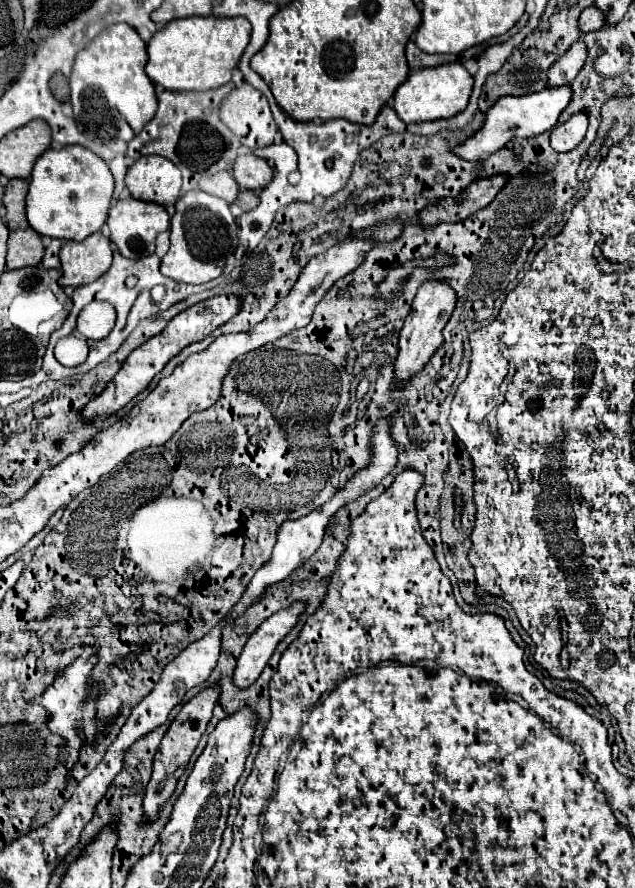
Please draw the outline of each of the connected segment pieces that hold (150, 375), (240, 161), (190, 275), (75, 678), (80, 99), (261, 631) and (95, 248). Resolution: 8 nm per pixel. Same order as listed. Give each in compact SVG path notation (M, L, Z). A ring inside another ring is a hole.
M230 293L230 295L216 295L216 297L212 297L212 299L200 301L200 303L192 305L192 307L188 307L186 311L178 313L178 315L166 325L166 329L164 329L160 335L148 339L142 347L138 347L138 349L134 349L134 351L130 353L130 357L124 361L122 369L120 369L120 371L116 373L116 377L108 383L106 391L104 391L102 395L94 397L94 399L86 405L86 409L82 411L82 417L84 417L84 419L90 419L90 417L94 417L94 415L112 415L112 413L118 413L132 397L136 397L138 393L142 393L142 391L148 387L148 383L154 379L154 375L158 375L174 355L178 355L178 353L180 353L184 347L188 347L190 343L202 341L202 339L208 337L214 329L218 329L218 327L222 327L224 323L228 323L228 321L240 311L240 305L242 305L242 297Z
M254 153L238 155L232 167L232 175L240 189L264 189L272 179L272 167L266 159L256 157Z
M200 189L188 191L176 201L176 213L170 223L170 251L162 259L160 273L182 283L208 283L220 277L226 257L238 247L238 225L228 203Z
M92 655L90 659L76 659L70 667L66 667L66 671L58 673L56 681L44 691L44 695L36 697L34 703L40 703L42 707L46 707L52 715L52 719L48 721L48 727L50 731L62 735L66 739L66 747L62 749L64 753L68 753L68 759L64 761L66 767L72 769L72 765L78 761L78 751L84 743L92 743L94 741L94 733L98 733L98 727L100 723L96 721L94 713L96 713L96 703L94 701L86 701L86 695L90 691L90 673L92 673L92 667L96 663L96 657ZM76 723L84 723L84 737L80 737L76 733Z
M114 23L106 27L88 47L84 47L74 61L72 75L70 75L70 103L74 107L74 119L78 123L78 129L82 125L84 131L92 133L104 143L110 143L114 139L130 141L142 127L154 117L158 99L154 93L154 85L144 73L144 65L148 63L148 53L146 53L146 43L140 39L140 35L128 25L128 23Z
M298 601L290 607L274 613L270 619L266 619L248 639L244 645L244 651L238 659L236 671L234 671L234 683L238 687L252 685L262 669L266 667L270 655L278 647L278 643L292 631L292 627L298 623L302 609L306 609L306 603Z
M94 233L84 241L68 241L60 249L62 277L60 287L80 287L88 285L106 273L112 265L110 239L102 233Z

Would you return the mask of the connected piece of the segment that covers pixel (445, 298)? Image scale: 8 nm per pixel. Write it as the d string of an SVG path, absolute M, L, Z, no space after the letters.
M428 281L420 287L418 295L414 297L410 315L406 317L400 337L398 337L398 355L394 359L394 379L396 379L394 387L404 387L416 373L420 373L426 367L426 363L430 361L434 351L438 351L438 347L442 347L442 343L444 343L442 329L448 323L448 319L454 311L454 305L456 305L456 293L450 291L448 283Z

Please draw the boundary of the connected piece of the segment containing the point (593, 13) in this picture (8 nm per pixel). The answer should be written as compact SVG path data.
M594 5L586 7L586 9L582 11L580 19L578 19L578 25L580 25L580 29L582 29L584 33L596 31L596 29L604 27L604 23L606 23L606 19L602 19L602 13L600 13L598 7L594 7Z

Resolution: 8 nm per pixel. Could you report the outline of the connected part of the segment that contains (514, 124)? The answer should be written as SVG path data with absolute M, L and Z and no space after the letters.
M566 85L566 87L546 87L540 93L532 93L532 95L524 95L524 97L502 97L486 113L484 127L478 133L474 133L464 145L458 145L454 149L454 153L460 155L462 159L478 161L484 155L490 155L490 153L502 149L514 137L540 135L540 133L544 133L544 131L548 131L548 129L552 129L556 125L560 113L568 107L570 99L572 99L570 85Z

